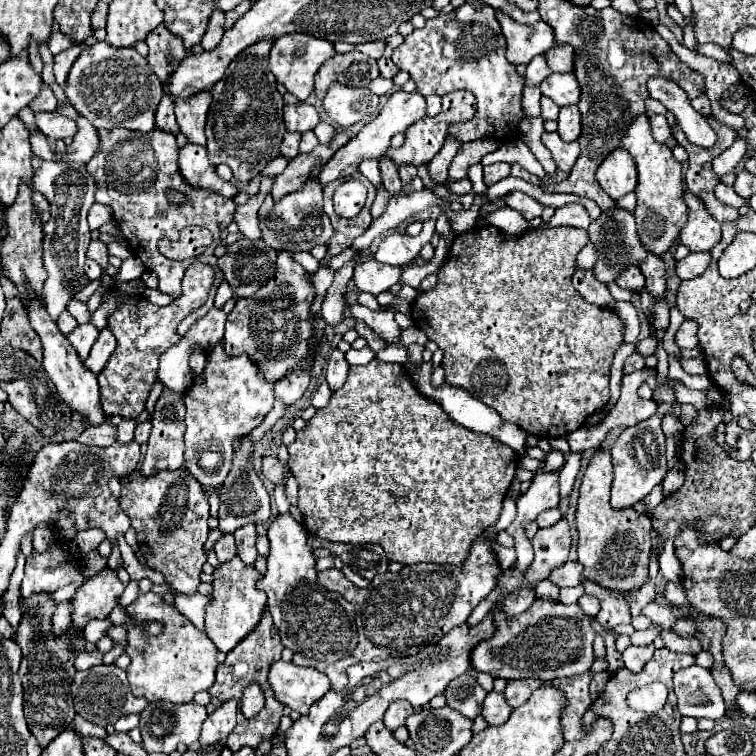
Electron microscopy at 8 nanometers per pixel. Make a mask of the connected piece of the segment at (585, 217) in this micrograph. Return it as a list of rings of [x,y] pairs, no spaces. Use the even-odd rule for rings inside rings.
[[[566,204],[562,208],[556,208],[554,216],[548,222],[540,224],[542,230],[546,230],[550,226],[576,226],[576,228],[588,230],[590,214],[582,204]]]

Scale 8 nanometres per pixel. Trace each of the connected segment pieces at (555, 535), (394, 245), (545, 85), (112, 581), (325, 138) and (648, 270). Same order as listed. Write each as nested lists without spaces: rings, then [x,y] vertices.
[[[566,520],[556,522],[550,528],[540,528],[532,540],[534,546],[534,562],[526,570],[526,580],[530,584],[538,584],[548,578],[556,568],[568,562],[568,552],[572,546],[570,526]]]
[[[426,220],[422,232],[416,238],[402,236],[398,232],[386,236],[378,244],[378,250],[372,254],[372,258],[378,262],[384,262],[384,264],[392,264],[392,266],[410,262],[412,258],[416,258],[420,254],[420,248],[430,242],[430,238],[434,234],[434,224],[436,224],[436,220]]]
[[[572,72],[568,74],[552,74],[542,84],[540,90],[544,96],[554,100],[558,106],[570,106],[576,104],[580,98],[580,86],[576,82],[576,76]]]
[[[110,568],[100,570],[84,582],[84,586],[72,596],[74,626],[86,626],[92,618],[106,618],[116,606],[124,592],[124,584],[118,574]]]
[[[322,120],[322,122],[314,128],[314,134],[316,134],[316,138],[318,138],[318,142],[320,142],[320,144],[330,146],[330,144],[332,144],[332,140],[334,140],[336,128],[334,128],[330,122],[324,122],[324,120]]]
[[[648,252],[648,260],[644,266],[640,266],[644,278],[646,278],[646,290],[654,296],[664,296],[666,290],[666,268],[662,258],[656,258],[654,254]]]

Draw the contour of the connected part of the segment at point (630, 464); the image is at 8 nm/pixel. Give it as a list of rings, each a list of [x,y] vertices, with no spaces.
[[[654,414],[648,420],[642,420],[634,426],[624,428],[618,436],[616,444],[612,446],[612,460],[614,460],[614,480],[612,480],[612,506],[614,508],[628,508],[640,502],[650,490],[660,484],[666,476],[666,438],[660,428],[662,416]]]

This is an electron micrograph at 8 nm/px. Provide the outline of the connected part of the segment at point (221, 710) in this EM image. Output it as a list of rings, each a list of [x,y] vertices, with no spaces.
[[[228,700],[222,706],[218,706],[212,714],[208,714],[202,726],[200,744],[208,746],[208,744],[224,740],[236,726],[236,712],[238,712],[238,702]]]

